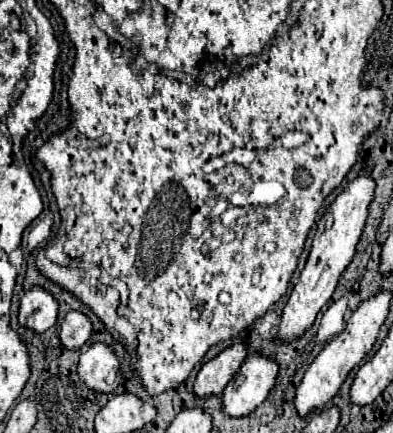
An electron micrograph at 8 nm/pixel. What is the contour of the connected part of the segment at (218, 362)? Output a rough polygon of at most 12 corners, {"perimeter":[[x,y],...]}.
{"perimeter":[[243,343],[227,347],[197,373],[193,395],[223,393],[245,361]]}

